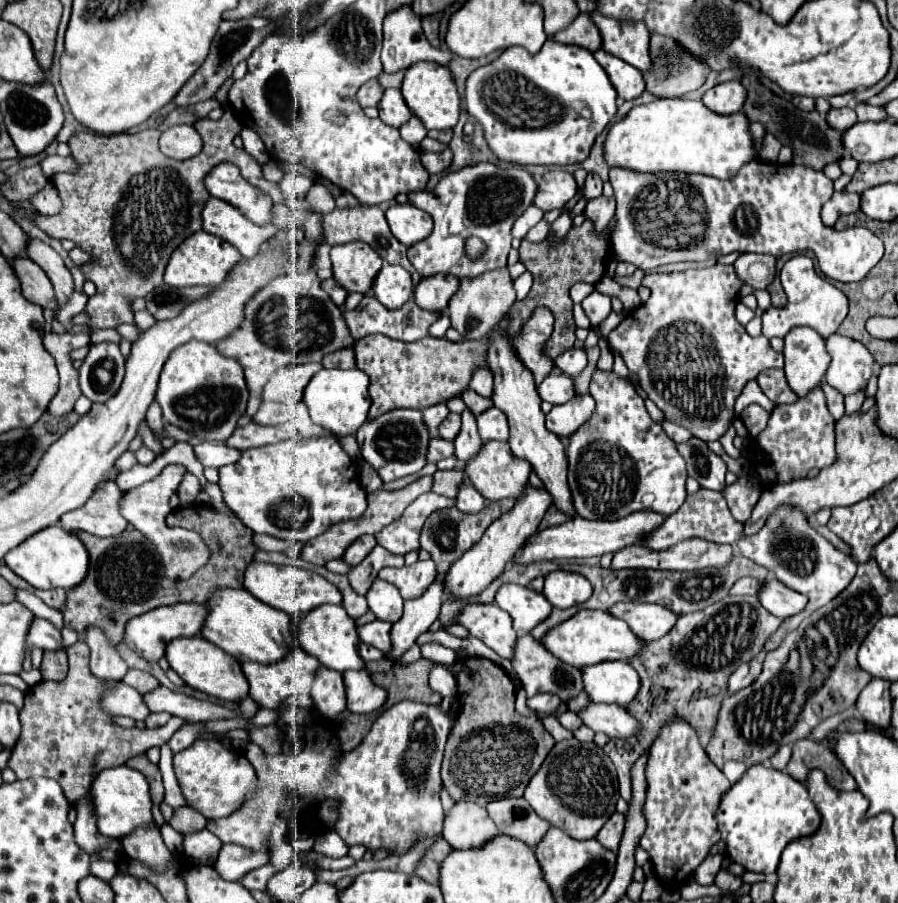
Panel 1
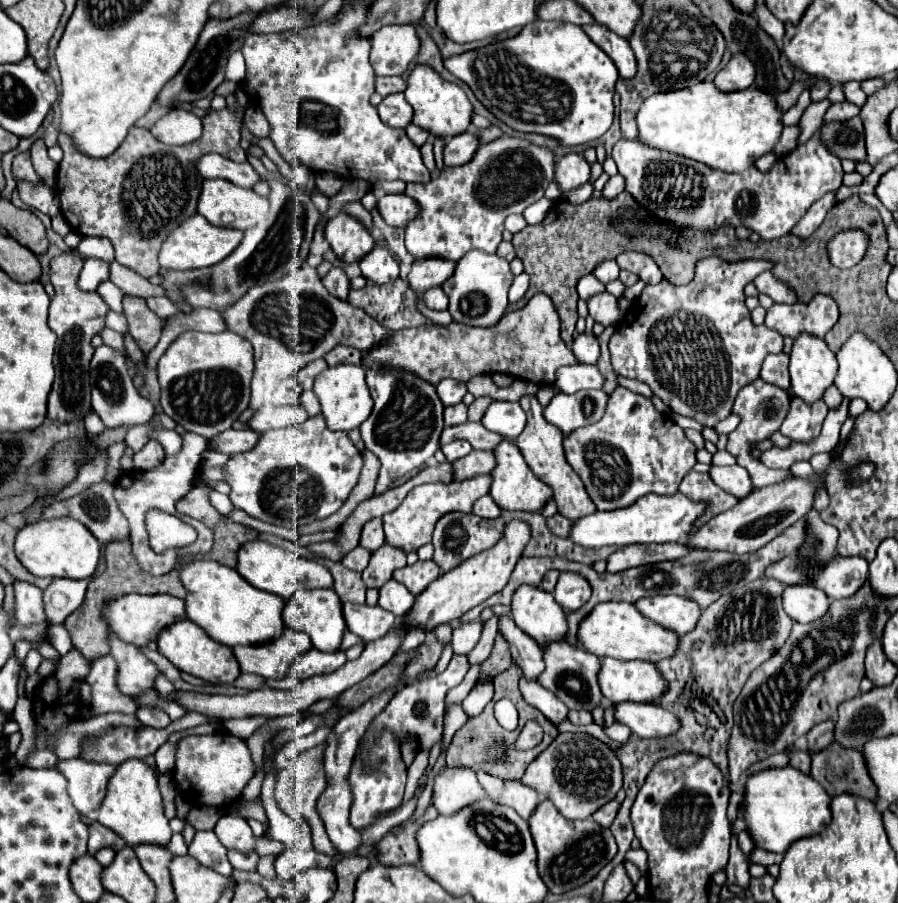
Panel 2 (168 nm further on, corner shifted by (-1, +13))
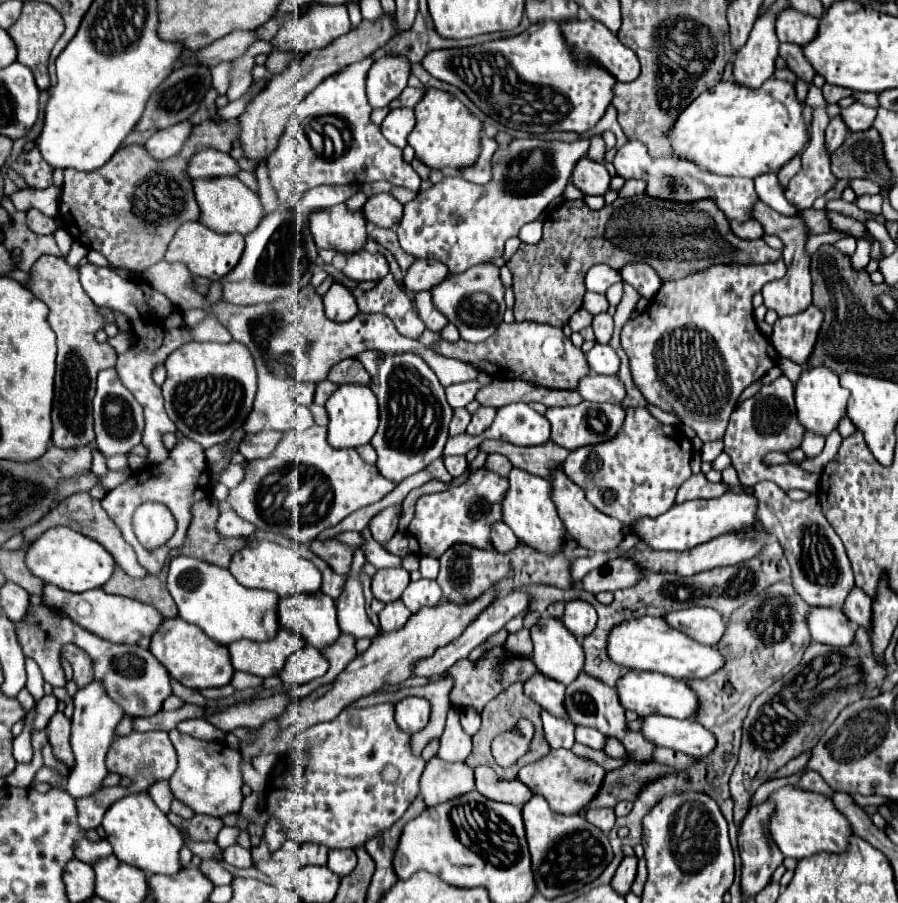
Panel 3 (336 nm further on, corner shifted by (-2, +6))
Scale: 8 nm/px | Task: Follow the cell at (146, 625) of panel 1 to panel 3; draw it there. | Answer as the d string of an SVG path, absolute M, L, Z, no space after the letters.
M45 585L43 601L65 611L65 615L71 617L83 629L89 629L101 639L107 639L111 643L121 643L121 645L133 645L133 643L139 643L141 637L151 637L159 629L159 625L165 621L165 617L157 609L145 603L139 603L135 599L121 597L121 595L107 595L105 591L99 591L99 589L73 595L71 591L59 589L55 585Z

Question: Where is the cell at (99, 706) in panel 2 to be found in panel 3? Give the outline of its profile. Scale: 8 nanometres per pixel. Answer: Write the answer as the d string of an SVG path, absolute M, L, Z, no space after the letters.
M91 681L89 685L81 687L75 695L75 711L73 711L73 727L71 727L71 747L75 755L75 767L69 773L67 791L75 799L91 797L103 787L103 779L107 777L105 767L105 753L113 741L115 727L125 717L123 709L107 695L105 687L99 681Z

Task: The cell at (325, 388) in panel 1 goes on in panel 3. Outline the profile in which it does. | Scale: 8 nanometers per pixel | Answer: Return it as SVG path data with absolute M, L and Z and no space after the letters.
M359 383L339 385L337 391L325 403L325 409L329 413L329 437L327 439L329 439L329 445L335 449L365 445L371 441L373 433L377 431L377 423L379 423L377 397L367 385L359 385Z

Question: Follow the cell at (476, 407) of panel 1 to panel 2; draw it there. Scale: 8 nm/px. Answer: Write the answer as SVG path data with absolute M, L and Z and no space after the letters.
M484 396L484 398L476 398L474 404L468 406L468 420L480 422L482 416L484 416L484 412L486 412L486 408L490 406L490 402L492 402L492 400L488 400L486 396Z

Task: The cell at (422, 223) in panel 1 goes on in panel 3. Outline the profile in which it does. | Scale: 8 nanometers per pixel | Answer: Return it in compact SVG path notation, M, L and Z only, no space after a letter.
M379 193L369 197L369 201L365 203L365 219L371 221L377 227L383 229L393 229L401 223L403 217L403 205L389 193Z

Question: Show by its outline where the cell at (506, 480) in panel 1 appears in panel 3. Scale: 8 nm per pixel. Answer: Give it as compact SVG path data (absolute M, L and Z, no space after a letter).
M519 467L511 469L507 481L509 489L503 497L503 521L521 541L529 543L531 547L537 547L547 553L555 553L557 549L561 549L563 541L567 539L567 531L557 515L557 509L553 507L553 501L549 499L549 481Z

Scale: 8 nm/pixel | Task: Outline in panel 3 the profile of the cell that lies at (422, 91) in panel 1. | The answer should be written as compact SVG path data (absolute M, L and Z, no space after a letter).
M429 89L415 105L415 117L417 125L407 141L415 149L415 157L419 157L427 167L451 167L459 171L461 167L473 165L473 161L479 155L481 121L457 97L439 89Z

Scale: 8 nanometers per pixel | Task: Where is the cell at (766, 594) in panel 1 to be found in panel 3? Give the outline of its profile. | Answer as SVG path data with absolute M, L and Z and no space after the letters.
M811 607L805 621L813 641L833 647L845 647L853 641L853 627L839 607Z

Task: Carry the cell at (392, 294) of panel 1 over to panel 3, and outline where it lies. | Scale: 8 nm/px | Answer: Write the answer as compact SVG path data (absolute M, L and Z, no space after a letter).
M363 249L347 255L347 265L343 267L343 273L357 283L381 281L389 273L389 263L381 253L371 253Z

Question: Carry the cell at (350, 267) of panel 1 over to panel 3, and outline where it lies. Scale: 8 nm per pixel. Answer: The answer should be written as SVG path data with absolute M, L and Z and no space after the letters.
M345 203L331 209L311 213L311 233L319 249L333 249L337 253L361 251L367 243L365 217L359 211L347 209Z

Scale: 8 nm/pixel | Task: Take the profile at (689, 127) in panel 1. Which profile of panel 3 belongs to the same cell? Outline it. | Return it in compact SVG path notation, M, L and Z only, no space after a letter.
M767 79L759 89L741 87L733 81L719 81L713 89L693 99L691 105L687 105L677 115L673 127L669 127L665 135L677 157L695 163L697 167L709 173L753 179L763 173L777 173L809 141L809 131L805 127L801 111L803 111L803 103L797 101L795 87L787 81Z

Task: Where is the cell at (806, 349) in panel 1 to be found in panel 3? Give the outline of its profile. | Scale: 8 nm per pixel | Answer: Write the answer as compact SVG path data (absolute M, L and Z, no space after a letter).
M811 367L811 369L803 369L799 381L795 383L795 403L797 403L797 417L799 423L813 431L813 433L821 433L821 435L829 435L839 419L845 415L845 403L847 403L849 391L845 391L839 385L839 377L837 373L833 373L829 367Z

